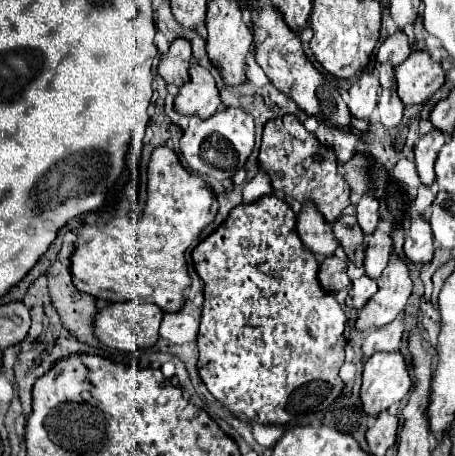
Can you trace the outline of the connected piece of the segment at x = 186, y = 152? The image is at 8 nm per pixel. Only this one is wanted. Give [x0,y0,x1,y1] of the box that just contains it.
[180,108,254,180]

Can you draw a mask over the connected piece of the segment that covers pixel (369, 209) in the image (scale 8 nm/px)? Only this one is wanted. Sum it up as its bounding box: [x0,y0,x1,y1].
[356,194,380,236]

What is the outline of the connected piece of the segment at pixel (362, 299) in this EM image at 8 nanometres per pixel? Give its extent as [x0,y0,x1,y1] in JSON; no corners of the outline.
[346,276,378,310]

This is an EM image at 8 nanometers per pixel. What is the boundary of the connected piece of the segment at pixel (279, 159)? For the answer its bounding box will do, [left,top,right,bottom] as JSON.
[258,116,350,224]

